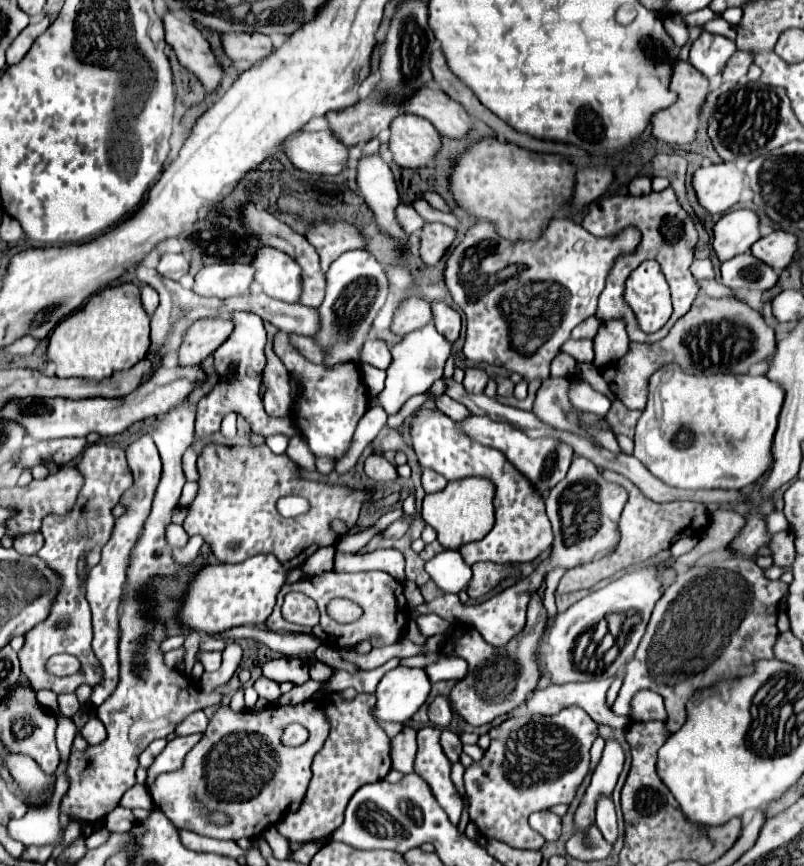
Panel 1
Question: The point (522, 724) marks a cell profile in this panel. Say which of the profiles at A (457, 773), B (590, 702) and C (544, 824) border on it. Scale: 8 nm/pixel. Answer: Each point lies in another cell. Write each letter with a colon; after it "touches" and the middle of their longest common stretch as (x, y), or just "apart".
A: touches (464, 782)
B: touches (563, 709)
C: touches (535, 829)

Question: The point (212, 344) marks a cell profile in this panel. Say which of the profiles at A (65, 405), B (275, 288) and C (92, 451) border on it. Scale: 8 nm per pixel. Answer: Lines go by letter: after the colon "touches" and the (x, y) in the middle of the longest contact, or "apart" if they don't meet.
A: touches (185, 366)
B: apart
C: apart

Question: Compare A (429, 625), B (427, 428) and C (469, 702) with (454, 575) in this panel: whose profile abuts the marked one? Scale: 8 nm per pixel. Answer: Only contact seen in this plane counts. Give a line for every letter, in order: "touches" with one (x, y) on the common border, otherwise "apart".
A: apart
B: touches (463, 557)
C: apart

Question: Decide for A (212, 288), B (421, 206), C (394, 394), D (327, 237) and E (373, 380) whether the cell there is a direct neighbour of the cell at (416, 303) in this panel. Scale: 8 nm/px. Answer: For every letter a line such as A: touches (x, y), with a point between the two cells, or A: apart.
A: apart
B: apart
C: touches (417, 329)
D: apart
E: apart

